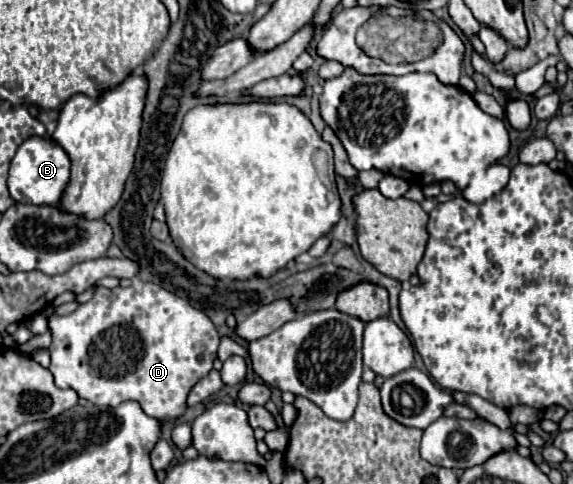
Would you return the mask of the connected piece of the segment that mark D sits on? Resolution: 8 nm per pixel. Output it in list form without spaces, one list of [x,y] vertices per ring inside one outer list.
[[[149,284],[145,290],[147,294],[135,294],[131,286],[115,290],[99,286],[89,302],[81,304],[67,316],[57,316],[47,310],[45,316],[53,336],[49,346],[49,370],[59,388],[69,386],[79,394],[79,398],[85,398],[95,406],[119,406],[125,400],[135,400],[151,418],[179,418],[187,410],[187,396],[193,384],[213,370],[219,332],[205,312],[193,308],[187,300],[173,296],[173,292],[165,292],[165,288],[155,284]]]

